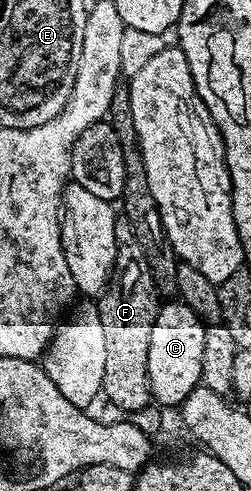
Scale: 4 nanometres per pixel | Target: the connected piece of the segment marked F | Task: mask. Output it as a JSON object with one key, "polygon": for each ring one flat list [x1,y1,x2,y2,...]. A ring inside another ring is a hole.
{"polygon":[[122,214,118,215,115,222,115,246,117,260,113,263,113,275,109,277,109,285,96,301,107,350,101,391,108,403,121,407,126,414,130,414,148,409,151,404,147,350,151,347,151,326,155,326,159,295,131,222]]}

